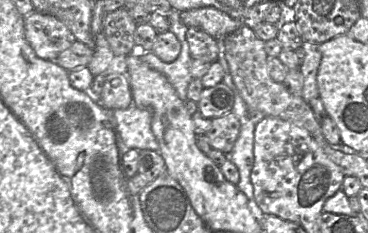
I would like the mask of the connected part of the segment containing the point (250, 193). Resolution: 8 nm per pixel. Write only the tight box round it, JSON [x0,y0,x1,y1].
[216,39,258,210]

